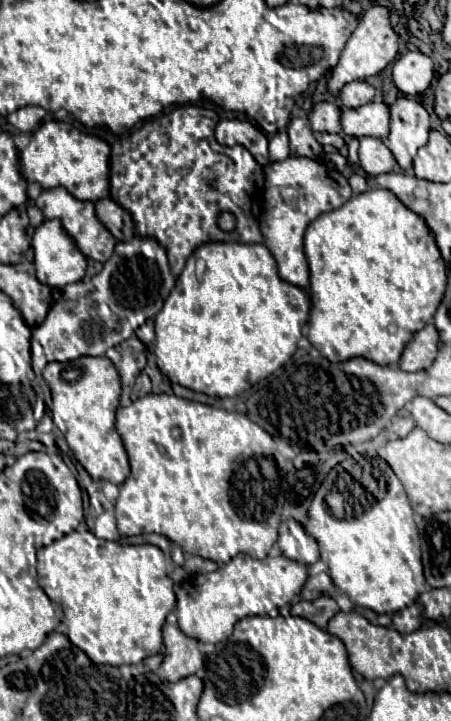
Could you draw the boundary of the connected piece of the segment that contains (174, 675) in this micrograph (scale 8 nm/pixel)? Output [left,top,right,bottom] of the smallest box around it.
[158,625,204,683]

